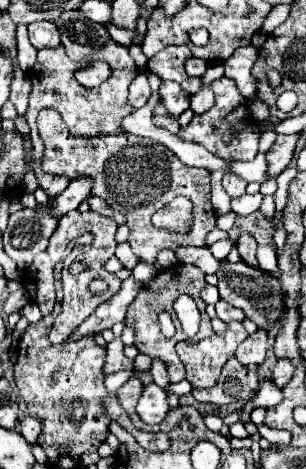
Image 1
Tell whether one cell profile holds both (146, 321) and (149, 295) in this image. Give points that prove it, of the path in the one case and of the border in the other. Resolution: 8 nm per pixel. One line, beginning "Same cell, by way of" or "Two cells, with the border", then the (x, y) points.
Same cell, by way of (141, 307)

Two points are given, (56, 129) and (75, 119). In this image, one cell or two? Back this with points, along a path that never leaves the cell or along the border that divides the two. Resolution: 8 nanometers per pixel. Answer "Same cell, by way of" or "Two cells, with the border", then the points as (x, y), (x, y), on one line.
Two cells, with the border (53, 109), (56, 110), (56, 112), (60, 113), (60, 116), (62, 117), (62, 120), (66, 123), (68, 130), (71, 132), (71, 135), (82, 138)

